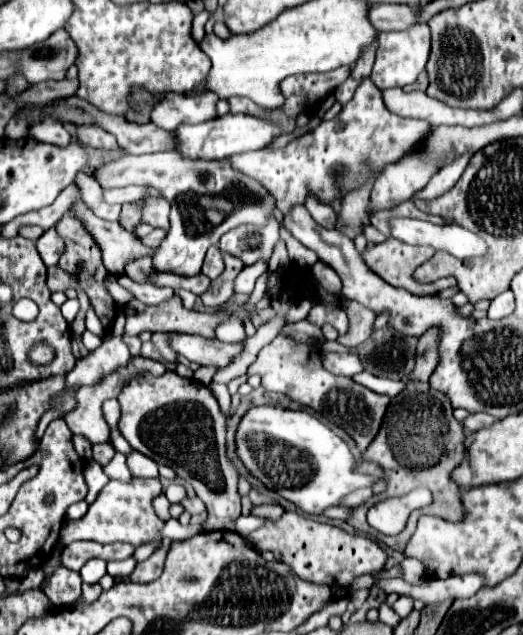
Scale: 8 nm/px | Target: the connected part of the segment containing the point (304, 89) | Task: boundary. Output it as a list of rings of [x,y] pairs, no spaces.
[[[342,66],[324,74],[298,74],[282,80],[280,92],[284,94],[284,106],[280,106],[282,116],[276,120],[282,124],[284,134],[290,134],[296,128],[296,116],[300,110],[314,110],[312,106],[320,104],[326,94],[334,92],[348,76],[350,68]]]

